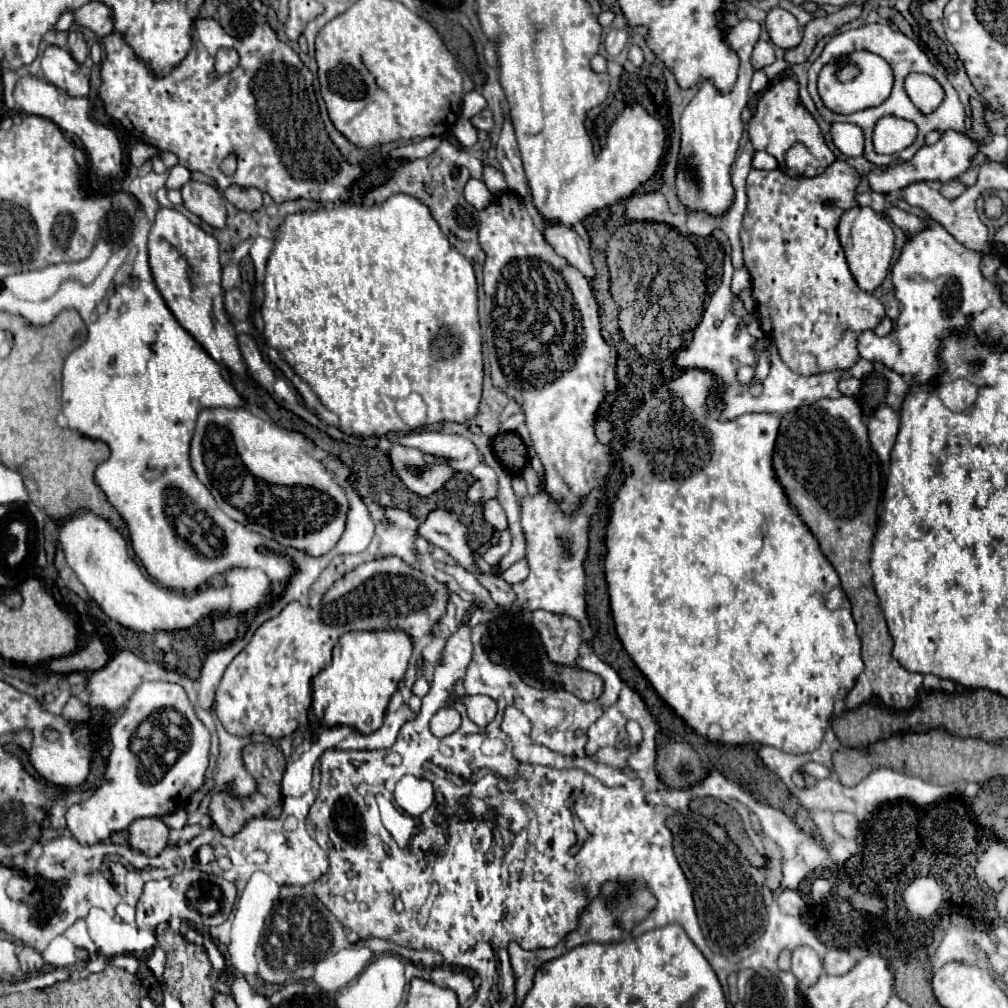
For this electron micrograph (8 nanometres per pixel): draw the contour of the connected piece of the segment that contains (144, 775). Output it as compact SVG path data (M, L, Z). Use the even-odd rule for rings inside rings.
M142 682L130 696L122 718L112 724L110 736L112 752L108 756L108 768L102 786L86 802L70 806L66 812L68 830L80 844L98 844L110 834L126 830L138 818L162 818L168 812L184 808L188 798L204 784L210 732L196 718L182 686L168 682ZM152 716L166 716L166 732L170 732L172 742L172 760L166 762L166 768L164 764L160 764L162 768L158 768L158 762L154 762L154 766L148 766L138 758L138 754L130 750L130 740L136 728Z

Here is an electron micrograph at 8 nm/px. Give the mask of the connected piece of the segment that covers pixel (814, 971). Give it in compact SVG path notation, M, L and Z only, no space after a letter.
M800 946L792 952L792 974L798 978L798 982L804 988L810 988L818 982L818 978L822 976L822 960L820 956L808 948L808 946Z

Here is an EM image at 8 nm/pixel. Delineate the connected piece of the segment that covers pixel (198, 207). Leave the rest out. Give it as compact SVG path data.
M190 180L182 188L184 206L202 218L202 222L210 224L212 228L226 228L226 200L224 196L208 184Z

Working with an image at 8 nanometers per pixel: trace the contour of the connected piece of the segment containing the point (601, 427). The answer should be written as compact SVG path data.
M600 418L596 424L596 436L600 438L600 442L612 442L614 438L614 430L612 430L612 422L606 418Z

